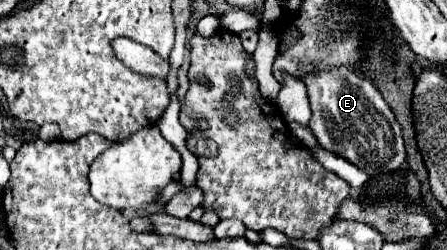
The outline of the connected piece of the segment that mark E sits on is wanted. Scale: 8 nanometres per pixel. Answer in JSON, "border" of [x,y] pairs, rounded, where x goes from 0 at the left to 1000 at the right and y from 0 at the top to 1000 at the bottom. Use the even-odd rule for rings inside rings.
{"border":[[[740,268],[727,292],[714,276],[687,284],[673,324],[687,340],[700,444],[691,508],[723,596],[776,636],[830,708],[897,668],[906,644],[906,580],[893,492],[830,324],[803,308],[781,268]]]}

